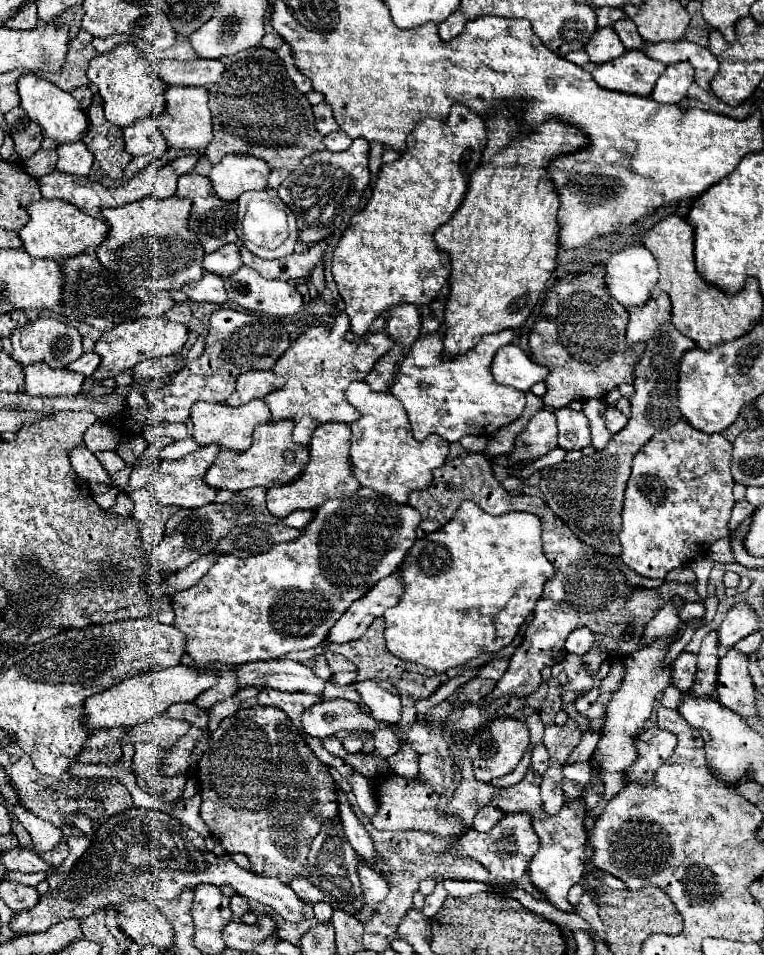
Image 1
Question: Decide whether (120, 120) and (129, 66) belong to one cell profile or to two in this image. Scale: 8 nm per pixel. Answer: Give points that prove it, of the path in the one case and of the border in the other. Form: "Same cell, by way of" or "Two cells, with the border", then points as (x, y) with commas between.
Same cell, by way of (135, 102)

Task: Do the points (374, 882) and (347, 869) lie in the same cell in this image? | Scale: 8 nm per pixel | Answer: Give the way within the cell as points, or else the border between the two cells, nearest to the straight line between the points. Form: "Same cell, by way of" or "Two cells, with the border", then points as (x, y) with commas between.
Two cells, with the border (355, 916), (358, 910), (366, 906), (358, 875), (359, 859)

